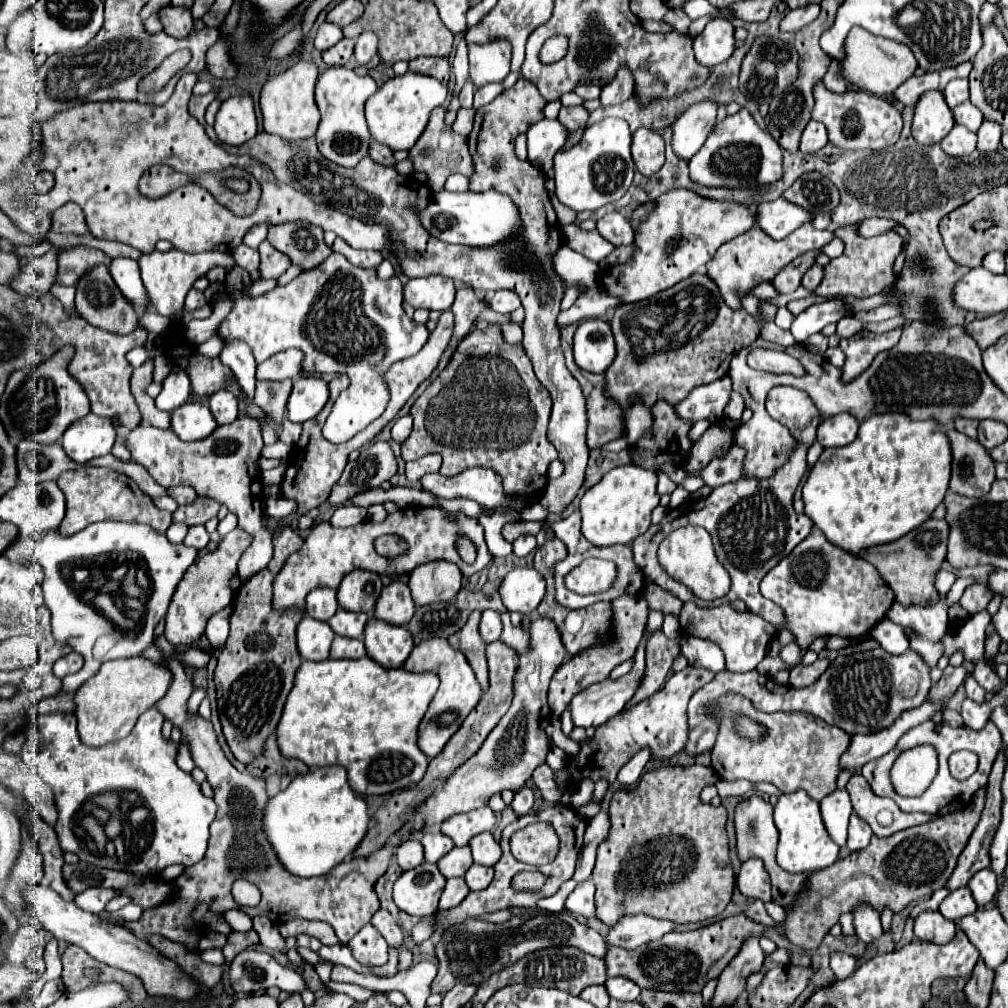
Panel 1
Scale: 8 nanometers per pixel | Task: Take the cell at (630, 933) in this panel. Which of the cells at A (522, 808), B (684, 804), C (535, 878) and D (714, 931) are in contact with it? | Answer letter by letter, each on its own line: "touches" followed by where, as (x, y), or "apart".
A: apart
B: touches (646, 914)
C: apart
D: touches (643, 944)

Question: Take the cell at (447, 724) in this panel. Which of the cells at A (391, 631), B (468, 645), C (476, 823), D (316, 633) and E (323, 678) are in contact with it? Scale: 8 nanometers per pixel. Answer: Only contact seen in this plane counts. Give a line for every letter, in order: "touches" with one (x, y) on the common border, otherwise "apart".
A: touches (408, 655)
B: touches (468, 663)
C: apart
D: apart
E: touches (428, 705)

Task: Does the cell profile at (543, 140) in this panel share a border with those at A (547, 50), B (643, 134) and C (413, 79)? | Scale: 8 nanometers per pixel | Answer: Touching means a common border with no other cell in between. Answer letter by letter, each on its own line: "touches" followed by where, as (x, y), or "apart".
A: apart
B: apart
C: apart

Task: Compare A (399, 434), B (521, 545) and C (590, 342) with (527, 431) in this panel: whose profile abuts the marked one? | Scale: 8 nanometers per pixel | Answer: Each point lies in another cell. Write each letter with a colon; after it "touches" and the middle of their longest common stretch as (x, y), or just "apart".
A: touches (411, 428)
B: apart
C: apart

